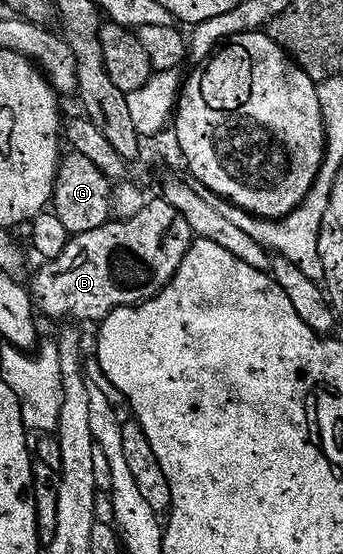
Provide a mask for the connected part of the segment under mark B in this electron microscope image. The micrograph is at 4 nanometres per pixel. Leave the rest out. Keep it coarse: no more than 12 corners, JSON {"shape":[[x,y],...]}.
{"shape":[[164,200],[73,235],[32,285],[98,324],[155,298],[196,241]]}

